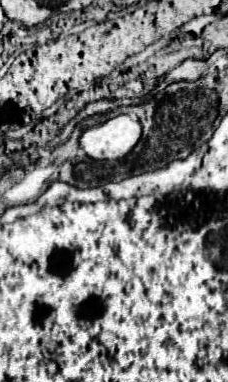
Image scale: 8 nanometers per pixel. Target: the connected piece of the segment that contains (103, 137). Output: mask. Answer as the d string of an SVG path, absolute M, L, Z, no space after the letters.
M117 115L105 123L85 129L79 137L79 147L91 159L121 159L139 141L141 125L133 115Z

